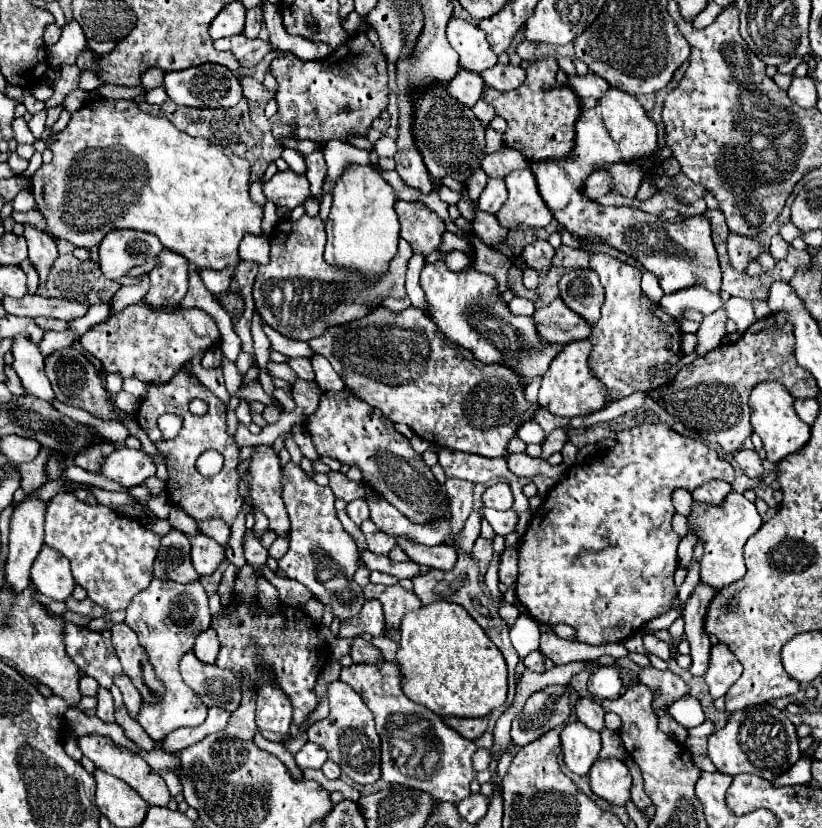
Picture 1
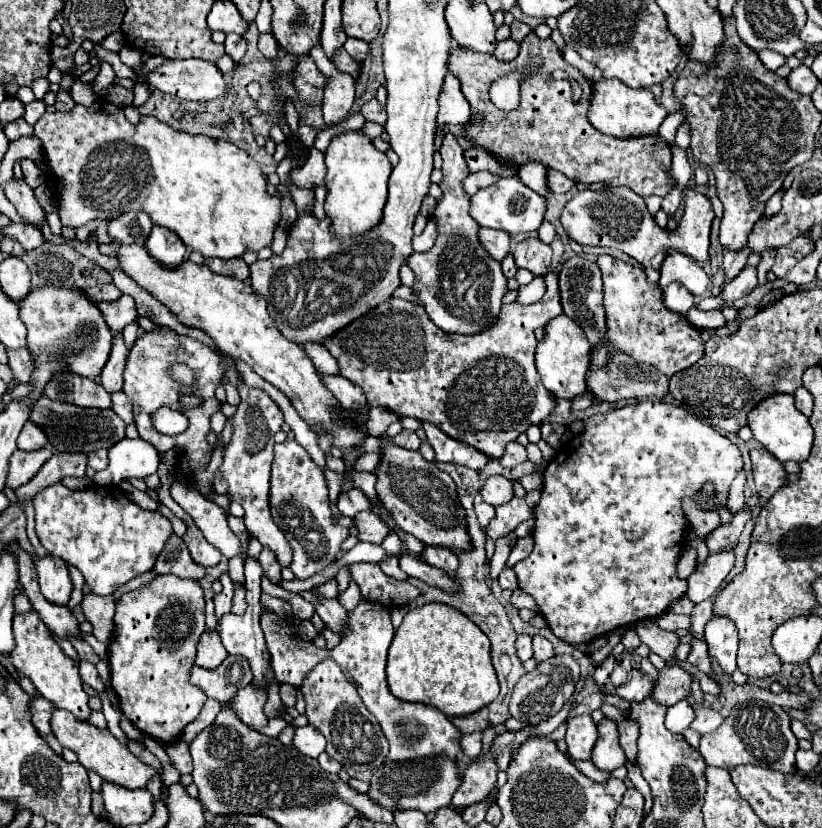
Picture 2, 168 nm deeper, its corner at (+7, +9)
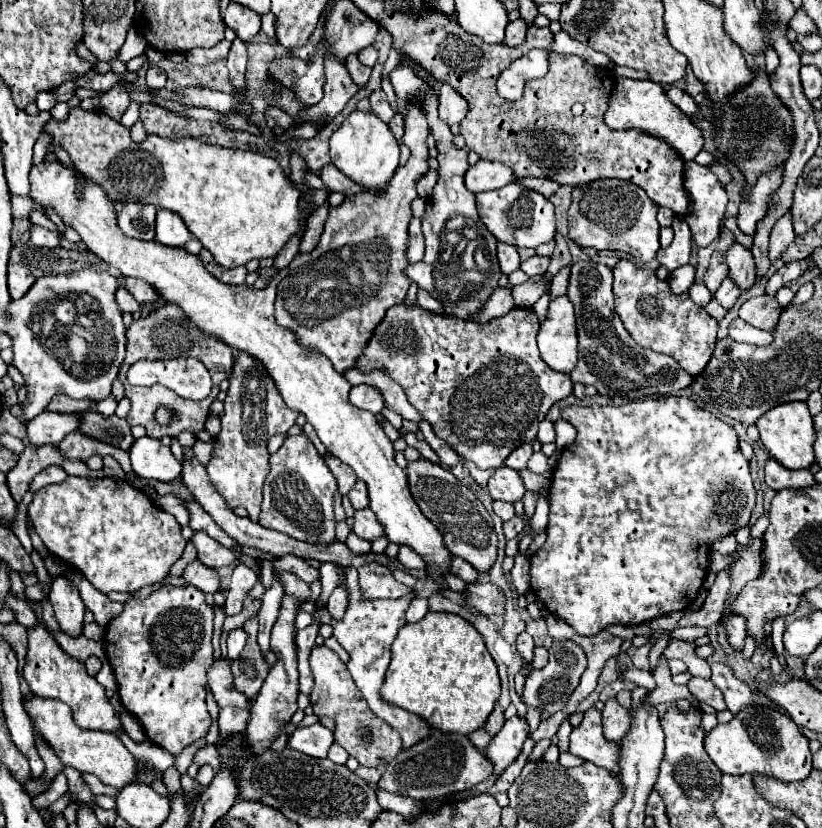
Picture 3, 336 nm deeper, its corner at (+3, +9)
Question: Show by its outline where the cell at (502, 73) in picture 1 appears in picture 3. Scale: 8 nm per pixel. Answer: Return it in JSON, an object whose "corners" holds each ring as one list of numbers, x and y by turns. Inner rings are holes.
{"corners":[[517,19,515,23,509,23,507,25,507,31,505,31,505,45,507,47,519,47,519,45,523,45,523,41,525,41,525,33,527,33,527,25,521,21,521,19]]}

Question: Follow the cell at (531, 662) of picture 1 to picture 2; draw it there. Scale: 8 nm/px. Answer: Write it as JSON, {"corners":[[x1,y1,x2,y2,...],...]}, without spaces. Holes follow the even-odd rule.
{"corners":[[519,635,517,637,517,655,521,661,527,661,533,657,533,647,531,647,531,637,529,635]]}

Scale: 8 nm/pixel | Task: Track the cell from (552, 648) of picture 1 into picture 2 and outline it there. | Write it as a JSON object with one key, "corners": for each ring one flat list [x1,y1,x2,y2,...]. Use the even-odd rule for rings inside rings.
{"corners":[[539,635,533,637,533,651,535,651,533,657,535,657,537,661,547,661,547,659,551,659,551,657,555,655,553,645,551,645,545,637,539,637]]}

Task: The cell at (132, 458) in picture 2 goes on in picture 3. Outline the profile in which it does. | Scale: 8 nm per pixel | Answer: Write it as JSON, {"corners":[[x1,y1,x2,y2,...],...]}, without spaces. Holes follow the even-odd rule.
{"corners":[[141,437,129,449,131,467,143,479,155,481,173,481,181,473,179,461,173,457,171,449,165,447,159,439]]}

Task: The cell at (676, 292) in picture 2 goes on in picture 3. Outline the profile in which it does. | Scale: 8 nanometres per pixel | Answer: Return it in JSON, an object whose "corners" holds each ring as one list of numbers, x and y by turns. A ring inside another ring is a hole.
{"corners":[[683,265,683,267,675,269,669,275,669,287,671,287,673,295,689,293,693,283,695,283,695,269,693,269,693,265]]}

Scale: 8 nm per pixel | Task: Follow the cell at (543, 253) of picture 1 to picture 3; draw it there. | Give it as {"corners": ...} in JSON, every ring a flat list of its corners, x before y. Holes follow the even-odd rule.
{"corners":[[533,255,533,257,529,257,529,259,525,259,523,263,521,263,521,271,525,271,527,275,543,275,545,271,547,271,547,267,549,267,549,263,551,263,551,257,539,257,539,255]]}

